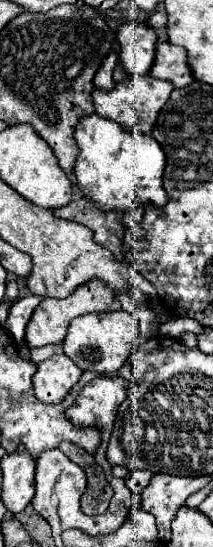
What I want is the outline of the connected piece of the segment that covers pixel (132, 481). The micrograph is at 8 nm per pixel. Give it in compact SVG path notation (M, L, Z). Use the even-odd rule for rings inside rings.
M135 470L127 476L127 486L133 492L133 496L139 496L139 492L151 482L153 474L149 470Z

